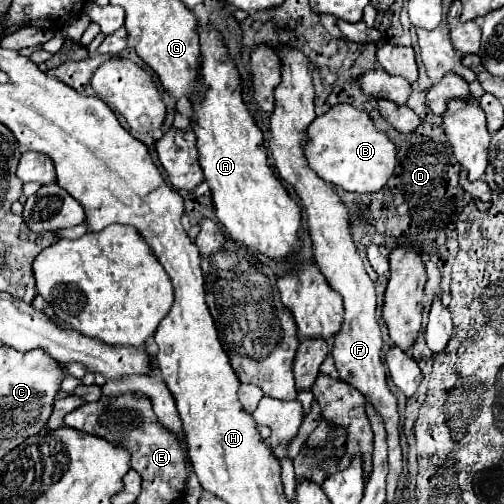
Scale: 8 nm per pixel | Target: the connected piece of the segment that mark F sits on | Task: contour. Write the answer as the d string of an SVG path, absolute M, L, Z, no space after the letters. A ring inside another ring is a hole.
M289 47L279 51L283 59L283 81L275 89L275 113L271 115L271 151L277 165L281 179L285 179L295 193L299 195L305 215L307 215L307 229L313 241L313 259L319 269L327 275L327 281L335 291L343 297L345 313L343 313L343 327L333 337L333 351L337 371L343 381L355 385L381 413L387 429L387 445L389 445L389 475L387 475L387 501L395 497L397 479L401 473L401 445L399 445L399 413L397 413L397 399L387 387L387 373L381 363L381 329L375 319L375 285L365 273L363 261L357 253L357 245L349 231L351 225L351 211L341 201L333 185L325 183L307 163L303 145L307 143L307 127L313 123L315 109L313 109L313 81L311 69L307 67L307 59L303 55L291 53Z

